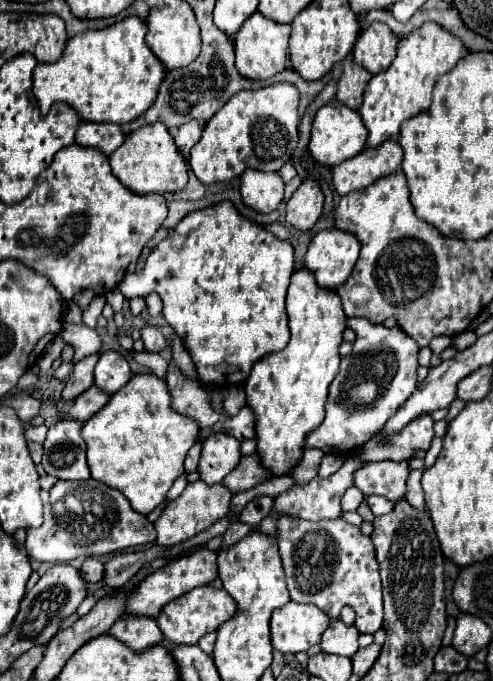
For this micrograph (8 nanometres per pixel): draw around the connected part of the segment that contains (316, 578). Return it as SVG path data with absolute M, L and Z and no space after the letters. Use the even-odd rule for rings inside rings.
M278 516L278 528L276 528L276 532L278 532L276 538L278 538L278 546L280 546L280 556L282 556L282 562L284 562L284 572L286 572L286 584L288 584L288 590L290 590L290 598L292 598L294 602L308 602L308 604L320 606L320 608L324 610L324 614L328 616L328 620L330 620L328 628L326 628L324 634L322 634L322 642L320 642L322 652L328 652L328 654L340 654L340 656L354 656L356 650L358 650L358 636L360 636L360 634L374 634L376 630L382 628L382 586L380 586L378 562L376 562L374 546L372 546L372 542L370 542L370 538L368 538L368 536L362 536L362 532L360 532L358 526L352 526L352 524L348 524L346 520L342 520L342 518L338 518L338 520L328 520L328 522L324 522L324 520L322 520L322 522L306 522L306 520L294 518L294 516ZM344 604L348 604L348 606L354 608L354 612L356 612L356 622L354 622L354 626L358 628L360 634L356 632L354 626L348 626L348 624L344 624L344 622L340 620L340 610L344 608Z

